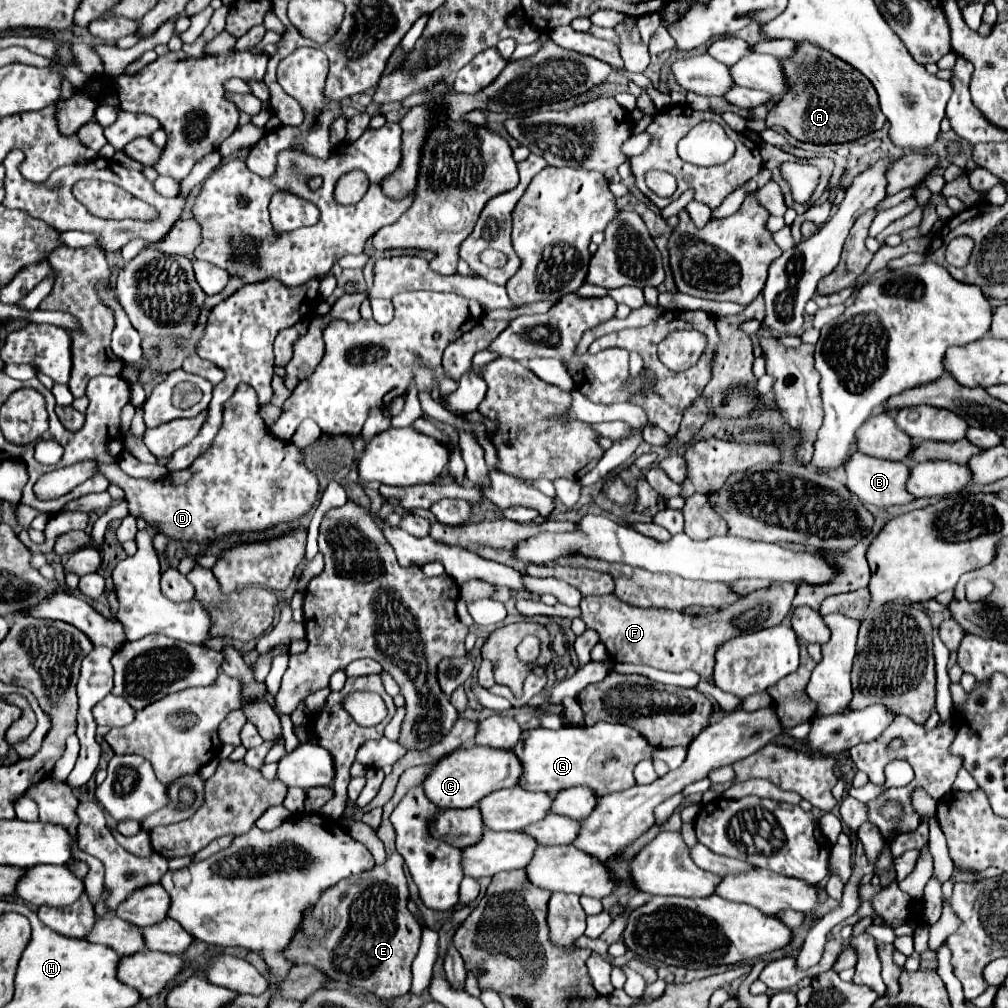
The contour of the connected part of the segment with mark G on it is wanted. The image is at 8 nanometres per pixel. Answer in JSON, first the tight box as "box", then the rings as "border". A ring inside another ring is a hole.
{"box":[512,723,654,797],"border":[[[596,723],[594,727],[562,727],[556,731],[550,729],[530,729],[524,731],[516,747],[512,749],[520,763],[524,765],[524,773],[520,775],[518,785],[528,791],[544,791],[544,793],[558,793],[560,789],[568,787],[588,787],[596,797],[624,791],[632,787],[634,781],[634,767],[642,759],[650,759],[654,747],[640,737],[628,725],[620,723]]]}

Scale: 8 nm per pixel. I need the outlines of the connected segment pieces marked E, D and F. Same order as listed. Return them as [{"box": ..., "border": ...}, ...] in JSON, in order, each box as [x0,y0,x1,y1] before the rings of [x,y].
[{"box":[284,765,432,999],"border":[[[420,765],[404,771],[394,797],[384,805],[382,825],[376,835],[386,847],[386,861],[382,865],[374,865],[368,873],[348,877],[332,889],[326,889],[318,901],[304,911],[304,921],[300,921],[296,937],[292,937],[284,951],[288,961],[294,961],[294,965],[314,965],[326,973],[328,979],[376,993],[382,999],[394,999],[409,993],[411,965],[420,947],[422,927],[408,911],[408,885],[402,869],[404,861],[396,851],[396,831],[388,817],[404,793],[424,781],[430,767],[432,765]]]},{"box":[34,383,318,543],"border":[[[241,383],[232,397],[224,403],[224,425],[220,427],[220,433],[212,443],[212,449],[200,455],[188,469],[168,473],[168,477],[162,477],[158,481],[148,481],[148,479],[134,479],[126,475],[118,467],[118,463],[98,465],[95,461],[84,461],[42,475],[34,485],[34,493],[38,499],[58,499],[60,495],[70,493],[72,487],[76,487],[78,483],[101,472],[106,475],[110,483],[118,485],[126,493],[126,501],[130,503],[130,515],[134,515],[136,519],[142,517],[148,525],[156,525],[158,533],[170,539],[196,541],[196,543],[216,539],[216,535],[224,535],[230,531],[264,529],[280,521],[298,519],[312,507],[318,493],[318,479],[306,469],[306,465],[302,463],[302,451],[294,443],[286,443],[266,435],[266,423],[262,421],[258,411],[259,403],[255,390]]]},{"box":[582,583,798,679],"border":[[[770,583],[770,589],[758,589],[726,609],[720,609],[712,615],[692,617],[682,611],[668,609],[640,609],[618,601],[614,595],[602,597],[582,597],[582,621],[586,627],[600,633],[608,655],[616,663],[632,665],[650,665],[662,671],[696,671],[702,679],[708,679],[714,669],[714,653],[718,645],[736,635],[754,633],[766,627],[780,625],[792,609],[792,599],[796,595],[798,583]]]}]

